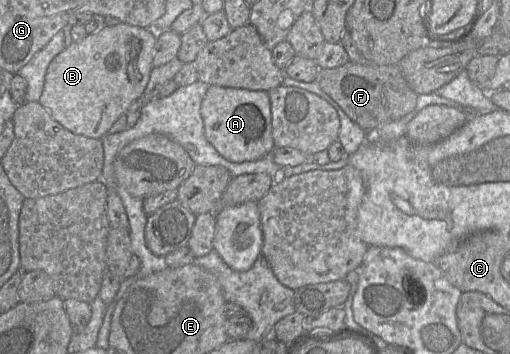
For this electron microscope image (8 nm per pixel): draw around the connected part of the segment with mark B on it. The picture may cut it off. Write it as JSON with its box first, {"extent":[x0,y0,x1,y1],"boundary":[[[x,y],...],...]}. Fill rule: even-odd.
{"extent":[39,23,158,138],"boundary":[[[120,23],[72,42],[50,63],[39,103],[70,132],[102,138],[144,92],[153,68],[158,34]]]}

